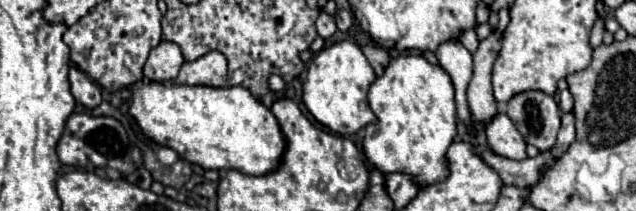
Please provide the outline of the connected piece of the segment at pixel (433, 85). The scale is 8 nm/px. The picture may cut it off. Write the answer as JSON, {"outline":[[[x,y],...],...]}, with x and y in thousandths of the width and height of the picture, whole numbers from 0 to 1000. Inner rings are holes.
{"outline":[[[664,265],[616,275],[613,303],[607,313],[604,351],[594,360],[582,398],[579,483],[594,559],[594,578],[575,597],[572,730],[594,806],[601,806],[604,825],[613,825],[613,815],[648,825],[654,872],[660,872],[660,882],[692,863],[704,834],[704,777],[701,777],[698,730],[717,645],[717,493],[714,493],[711,370],[695,313],[676,303]]]}

